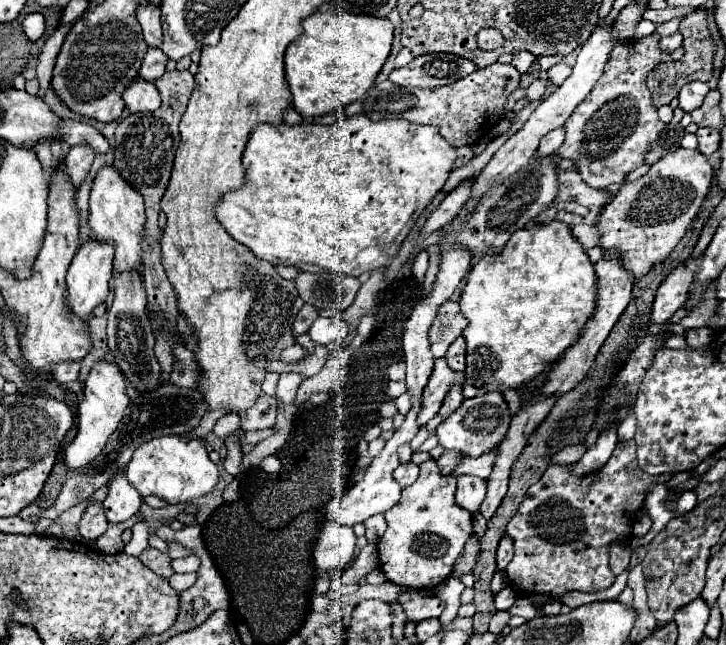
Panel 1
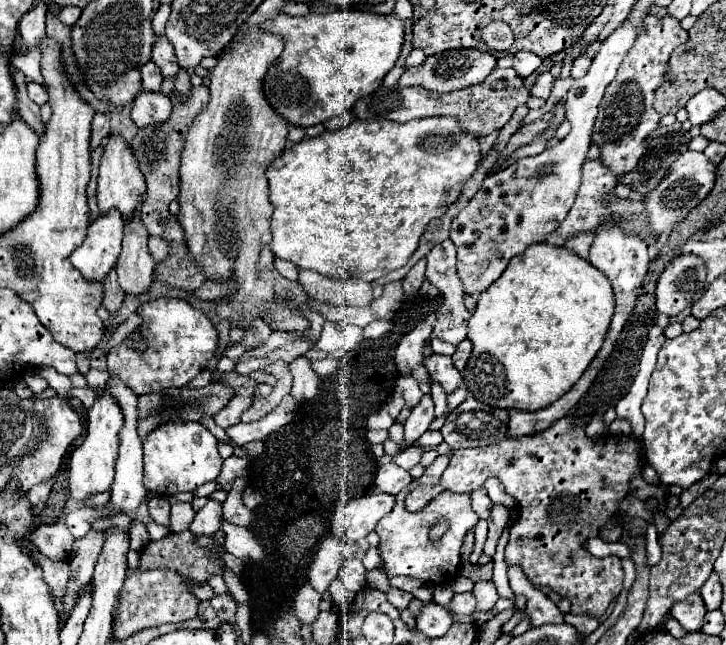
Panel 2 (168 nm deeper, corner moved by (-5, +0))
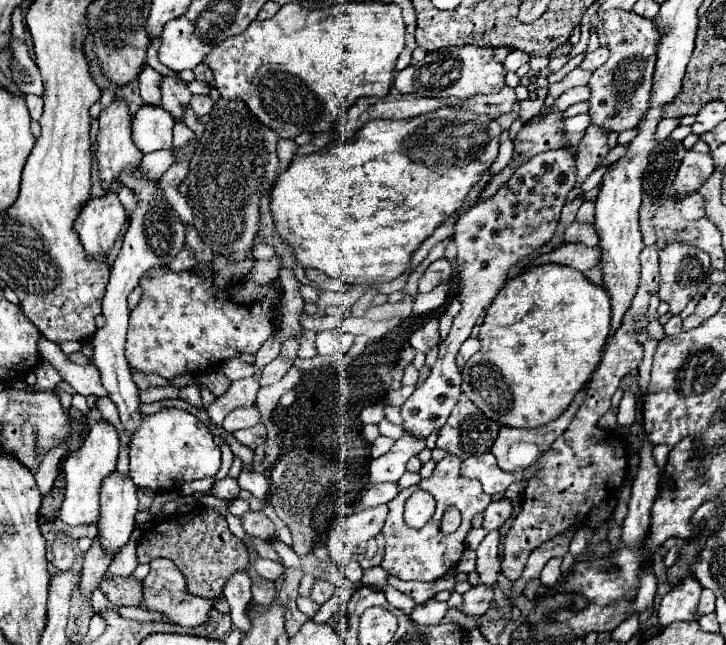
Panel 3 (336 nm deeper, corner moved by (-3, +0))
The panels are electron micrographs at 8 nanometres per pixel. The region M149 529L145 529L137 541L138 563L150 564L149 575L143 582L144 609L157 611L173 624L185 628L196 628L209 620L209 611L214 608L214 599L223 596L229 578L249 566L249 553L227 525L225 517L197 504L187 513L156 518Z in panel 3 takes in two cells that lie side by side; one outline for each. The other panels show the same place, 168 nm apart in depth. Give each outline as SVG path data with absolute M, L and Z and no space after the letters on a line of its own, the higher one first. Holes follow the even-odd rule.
M197 504L187 513L160 516L154 522L149 529L142 531L143 535L137 541L137 561L140 564L151 564L157 558L173 561L181 570L190 595L211 600L221 598L229 578L246 571L249 566L249 553L244 542L229 530L227 520L215 509Z
M157 558L150 564L149 575L143 582L144 609L157 611L166 616L173 624L185 628L196 628L209 620L209 611L214 608L214 600L190 595L184 584L183 574L177 569L173 561Z

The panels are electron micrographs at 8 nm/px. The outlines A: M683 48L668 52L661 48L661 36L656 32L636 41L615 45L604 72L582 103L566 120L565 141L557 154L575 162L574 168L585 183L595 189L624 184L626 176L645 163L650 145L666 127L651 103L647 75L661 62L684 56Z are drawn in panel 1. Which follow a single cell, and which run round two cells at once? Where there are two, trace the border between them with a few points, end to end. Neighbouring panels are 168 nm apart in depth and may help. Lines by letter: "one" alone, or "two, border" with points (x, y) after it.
A: one

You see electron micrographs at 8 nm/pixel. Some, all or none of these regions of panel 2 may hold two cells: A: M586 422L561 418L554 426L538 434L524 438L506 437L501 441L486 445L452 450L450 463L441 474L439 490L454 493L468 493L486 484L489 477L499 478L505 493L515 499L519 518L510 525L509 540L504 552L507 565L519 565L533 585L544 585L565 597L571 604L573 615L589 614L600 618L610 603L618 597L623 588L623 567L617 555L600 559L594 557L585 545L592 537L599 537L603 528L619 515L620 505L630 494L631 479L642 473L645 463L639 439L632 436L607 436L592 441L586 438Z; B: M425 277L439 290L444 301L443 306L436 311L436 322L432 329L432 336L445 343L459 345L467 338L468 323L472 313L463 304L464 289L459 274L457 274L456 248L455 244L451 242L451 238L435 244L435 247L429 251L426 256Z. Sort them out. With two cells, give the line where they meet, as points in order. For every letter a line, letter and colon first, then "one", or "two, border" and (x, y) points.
A: one
B: one

